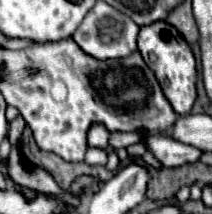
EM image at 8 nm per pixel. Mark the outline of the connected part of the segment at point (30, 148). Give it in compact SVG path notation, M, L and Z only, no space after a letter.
M26 126L24 130L24 136L22 136L22 142L20 142L20 152L22 152L22 158L32 164L32 166L38 166L38 168L44 168L46 172L52 174L52 178L58 182L60 188L68 190L72 180L78 178L78 176L92 176L96 178L98 182L106 182L110 178L110 172L102 166L88 166L84 162L66 162L62 158L58 158L56 154L50 154L50 152L44 152L44 150L38 150L36 142L34 142L34 136L30 132L30 128Z

